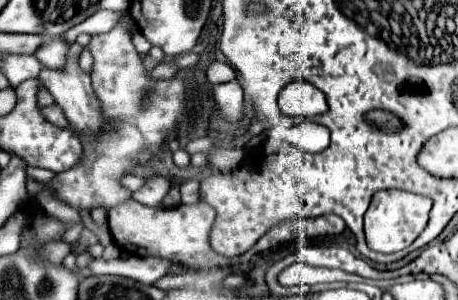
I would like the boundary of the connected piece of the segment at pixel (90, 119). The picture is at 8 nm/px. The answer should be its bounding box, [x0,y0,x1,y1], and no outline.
[39,43,103,131]

